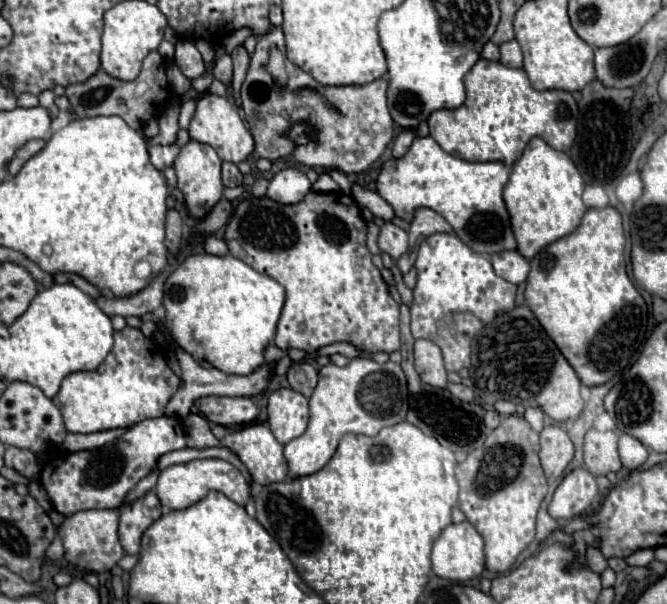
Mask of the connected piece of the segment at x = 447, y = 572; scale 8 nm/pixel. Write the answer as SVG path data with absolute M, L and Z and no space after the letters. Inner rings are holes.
M467 520L449 524L433 544L431 564L439 578L455 582L477 578L485 570L483 538Z

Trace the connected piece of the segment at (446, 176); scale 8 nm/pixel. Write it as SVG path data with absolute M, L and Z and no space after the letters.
M431 136L415 138L407 154L399 160L385 162L379 178L377 178L377 192L395 208L399 218L413 218L413 212L421 206L433 208L439 212L455 230L455 234L467 244L473 252L479 254L499 254L505 250L515 250L517 242L511 230L509 212L503 202L503 188L509 180L509 170L503 162L467 162L453 154L447 154Z

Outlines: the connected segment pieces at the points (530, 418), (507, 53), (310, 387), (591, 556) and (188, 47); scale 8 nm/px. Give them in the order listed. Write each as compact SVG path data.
M527 408L525 410L525 420L531 424L535 432L543 430L543 412L539 408Z
M509 40L499 46L501 48L501 64L511 66L511 68L521 68L523 66L523 54L517 44L517 40Z
M309 362L293 364L287 372L287 380L293 390L301 392L305 398L309 398L317 386L317 368Z
M595 546L587 548L587 566L593 568L597 574L601 574L607 568L607 558L601 554L599 548L595 548Z
M179 40L175 44L175 64L179 66L179 70L189 78L199 78L203 72L205 72L205 64L201 60L201 54L199 50L195 48L193 42L185 42L185 40Z

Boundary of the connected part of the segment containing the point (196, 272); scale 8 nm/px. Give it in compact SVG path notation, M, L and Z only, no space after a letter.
M195 254L189 256L165 282L165 326L171 338L185 348L195 360L207 360L225 374L249 374L263 364L263 350L273 342L275 328L285 302L285 290L279 282L253 270L243 260L225 254Z

